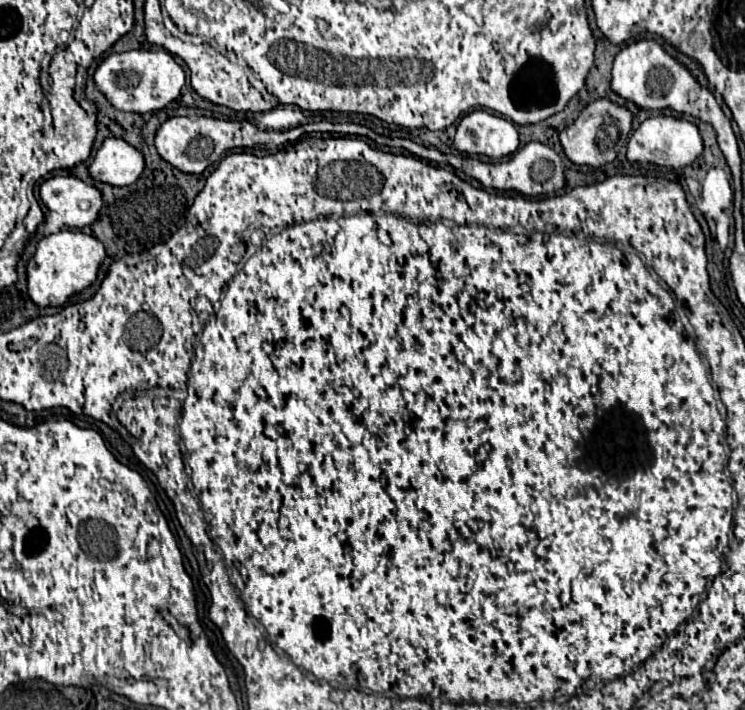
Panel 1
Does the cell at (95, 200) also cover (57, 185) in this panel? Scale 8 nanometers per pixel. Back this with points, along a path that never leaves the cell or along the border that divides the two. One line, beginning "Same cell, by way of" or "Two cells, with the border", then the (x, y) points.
Same cell, by way of (76, 185)

